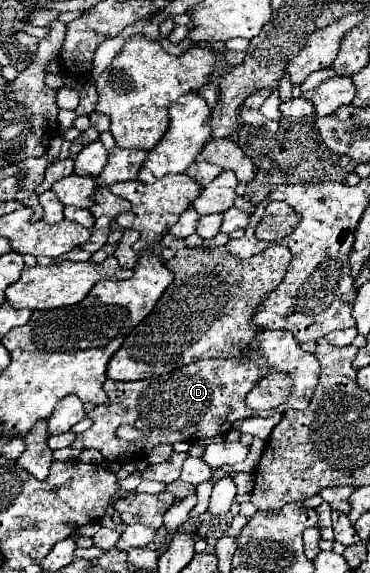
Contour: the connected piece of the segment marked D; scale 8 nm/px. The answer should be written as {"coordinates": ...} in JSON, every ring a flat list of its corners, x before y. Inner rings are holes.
{"coordinates":[[259,331,251,341,249,351,241,357,201,359,197,363,181,367,181,371,175,369,173,373,165,373,161,377,149,377,129,383,107,379,105,387,109,399,107,403,87,413,87,417,93,421,93,427,79,433,77,441,81,441,85,449,101,451,107,461,127,463,145,459,149,451,159,443,193,443,195,439,227,433,233,429,235,421,253,415,253,411,245,405,245,395,269,373,287,373,293,381,293,391,289,393,287,401,269,413,309,407,319,379,319,365,315,355,305,353,289,331],[119,425,133,425,149,433,149,443,121,443,121,439,115,435,115,429]]}

